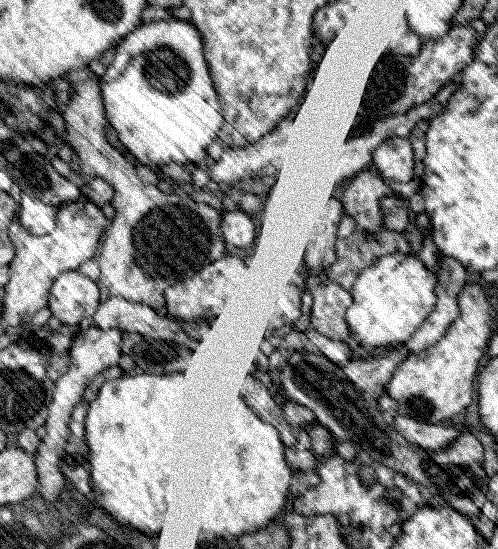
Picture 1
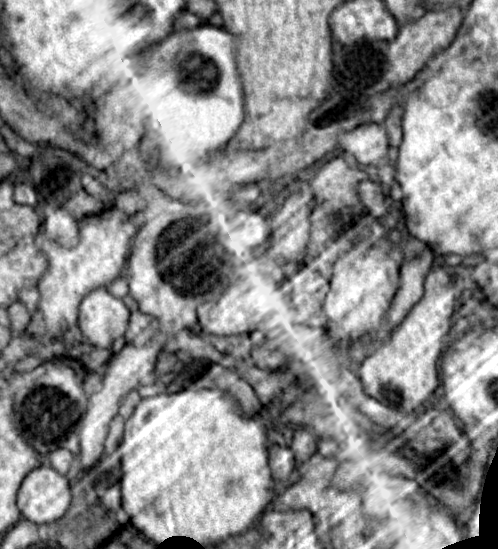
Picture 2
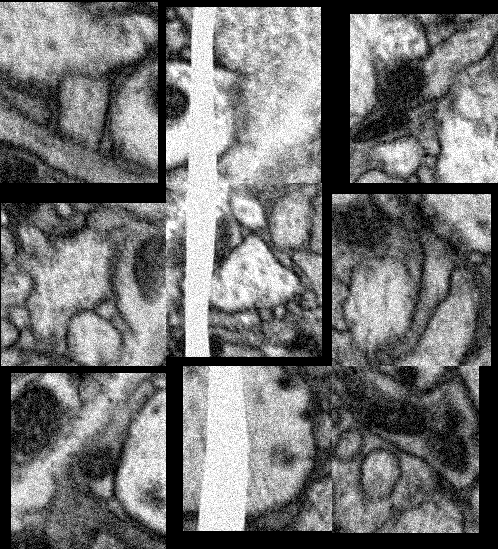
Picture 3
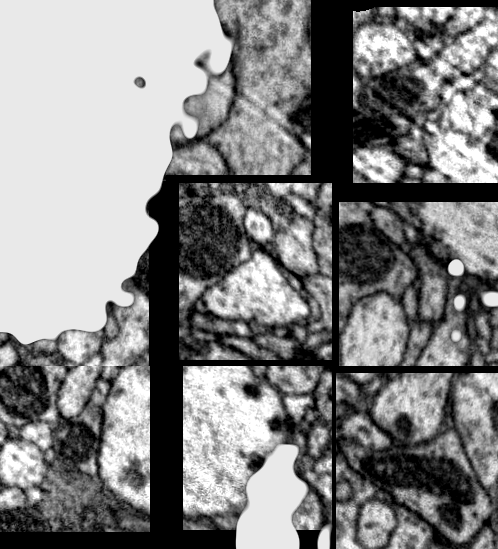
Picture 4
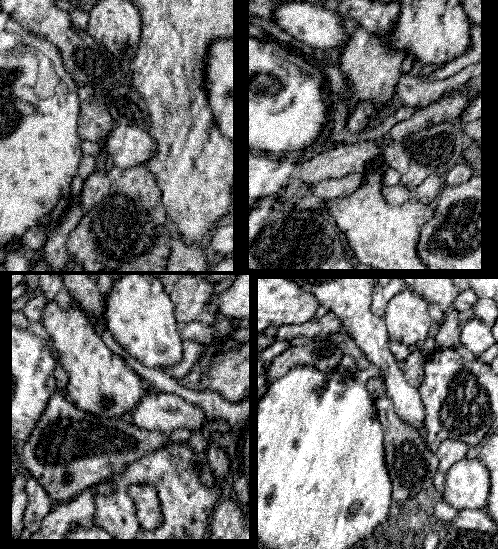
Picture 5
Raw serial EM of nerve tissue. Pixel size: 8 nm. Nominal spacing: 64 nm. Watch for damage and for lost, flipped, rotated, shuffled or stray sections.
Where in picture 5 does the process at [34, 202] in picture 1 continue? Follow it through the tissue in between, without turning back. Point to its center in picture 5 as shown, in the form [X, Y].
[427, 190]

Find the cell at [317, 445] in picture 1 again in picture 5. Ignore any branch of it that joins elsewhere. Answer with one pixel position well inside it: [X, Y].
[217, 461]

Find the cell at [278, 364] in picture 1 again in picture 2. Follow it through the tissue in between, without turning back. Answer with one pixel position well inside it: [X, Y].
[266, 360]

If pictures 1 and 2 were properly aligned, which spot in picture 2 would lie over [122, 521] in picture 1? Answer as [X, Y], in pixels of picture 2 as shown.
[147, 537]

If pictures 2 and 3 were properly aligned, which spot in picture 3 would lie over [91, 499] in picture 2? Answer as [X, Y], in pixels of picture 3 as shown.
[80, 488]

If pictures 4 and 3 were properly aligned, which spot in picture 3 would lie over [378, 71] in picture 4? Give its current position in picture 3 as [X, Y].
[393, 67]

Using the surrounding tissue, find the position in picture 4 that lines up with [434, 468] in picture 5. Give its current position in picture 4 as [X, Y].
[51, 446]

